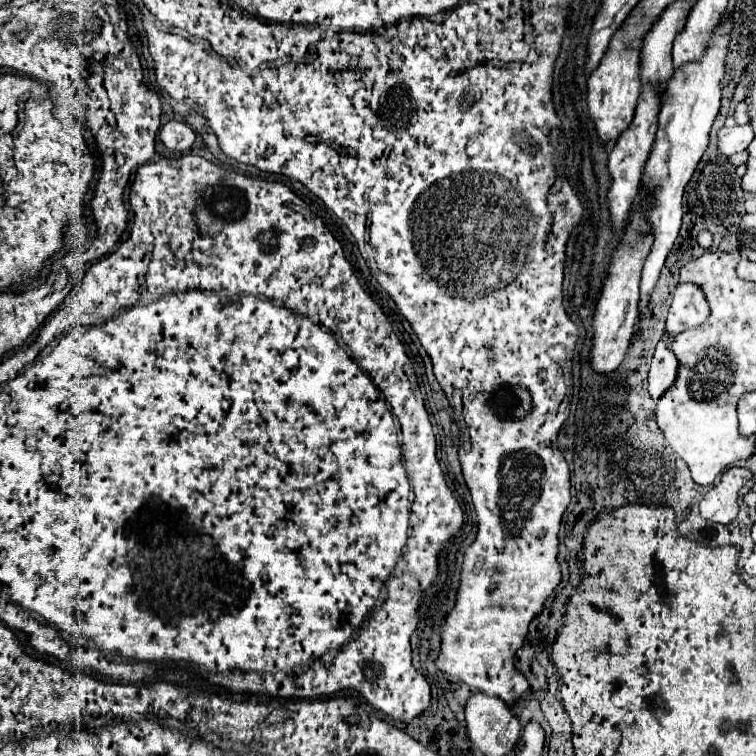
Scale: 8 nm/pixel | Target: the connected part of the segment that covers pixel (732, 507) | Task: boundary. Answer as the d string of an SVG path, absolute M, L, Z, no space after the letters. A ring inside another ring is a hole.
M741 466L729 468L721 476L721 482L703 496L699 504L701 516L711 522L731 524L739 514L739 494L751 478L753 474L747 468Z

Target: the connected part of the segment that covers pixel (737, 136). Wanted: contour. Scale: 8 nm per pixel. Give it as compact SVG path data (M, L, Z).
M749 124L745 126L725 126L719 130L719 152L723 156L731 156L735 152L743 152L749 142L753 140L753 128Z

